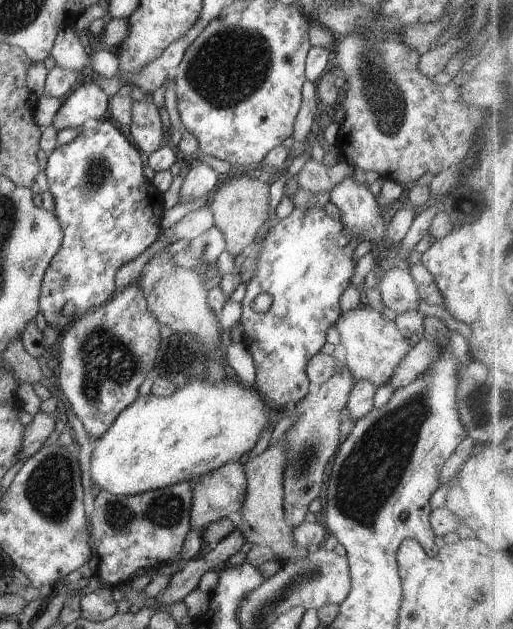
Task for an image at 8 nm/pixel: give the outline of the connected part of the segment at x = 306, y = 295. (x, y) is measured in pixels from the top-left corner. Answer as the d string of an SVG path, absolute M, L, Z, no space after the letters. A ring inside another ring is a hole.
M324 207L317 209L297 209L289 217L276 222L267 233L259 257L257 275L247 283L247 293L241 301L243 314L240 325L243 327L244 344L251 353L256 369L254 388L265 401L274 408L284 410L301 402L309 394L310 381L305 373L307 363L325 345L325 333L342 315L340 297L351 286L353 267L357 260L353 251L362 239L347 235L341 220L327 215ZM261 293L271 297L272 303L265 313L257 313L252 308L254 299Z

